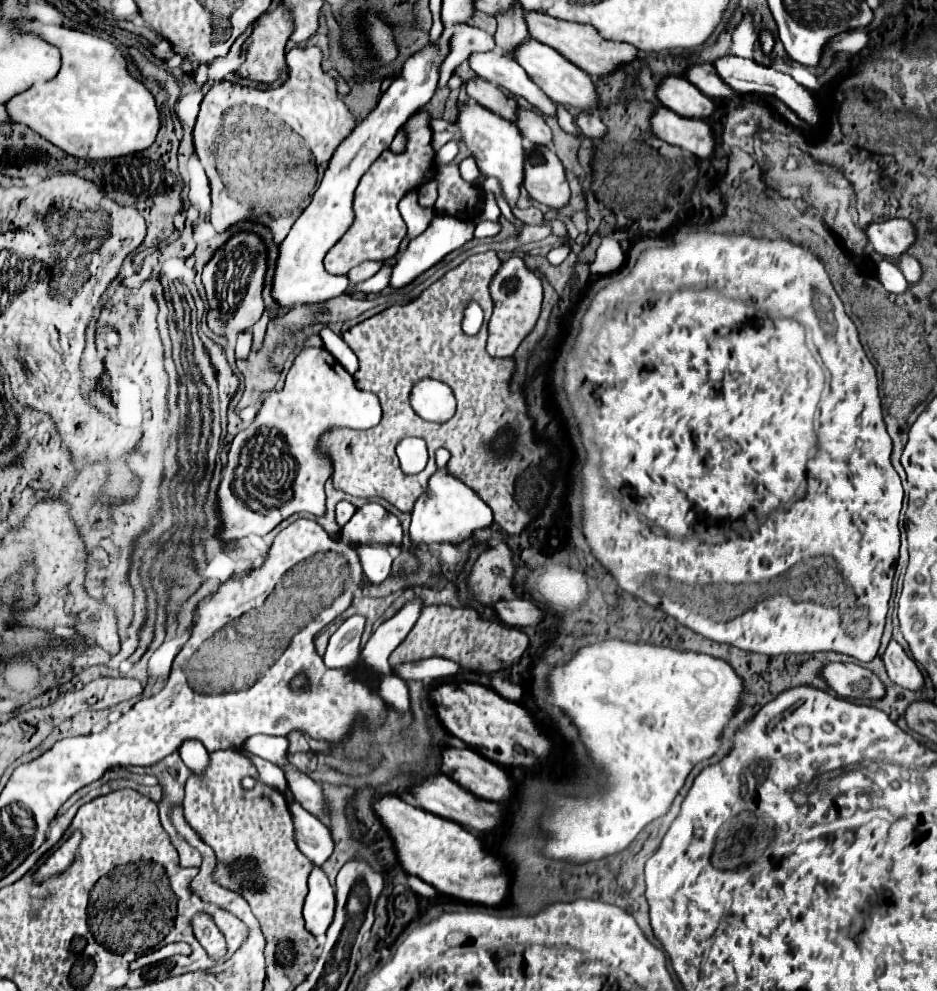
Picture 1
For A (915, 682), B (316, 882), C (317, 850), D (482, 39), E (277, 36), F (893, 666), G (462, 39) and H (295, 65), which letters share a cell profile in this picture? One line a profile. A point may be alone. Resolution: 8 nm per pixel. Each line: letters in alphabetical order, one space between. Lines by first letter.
A F
B
C
D G
E
H

